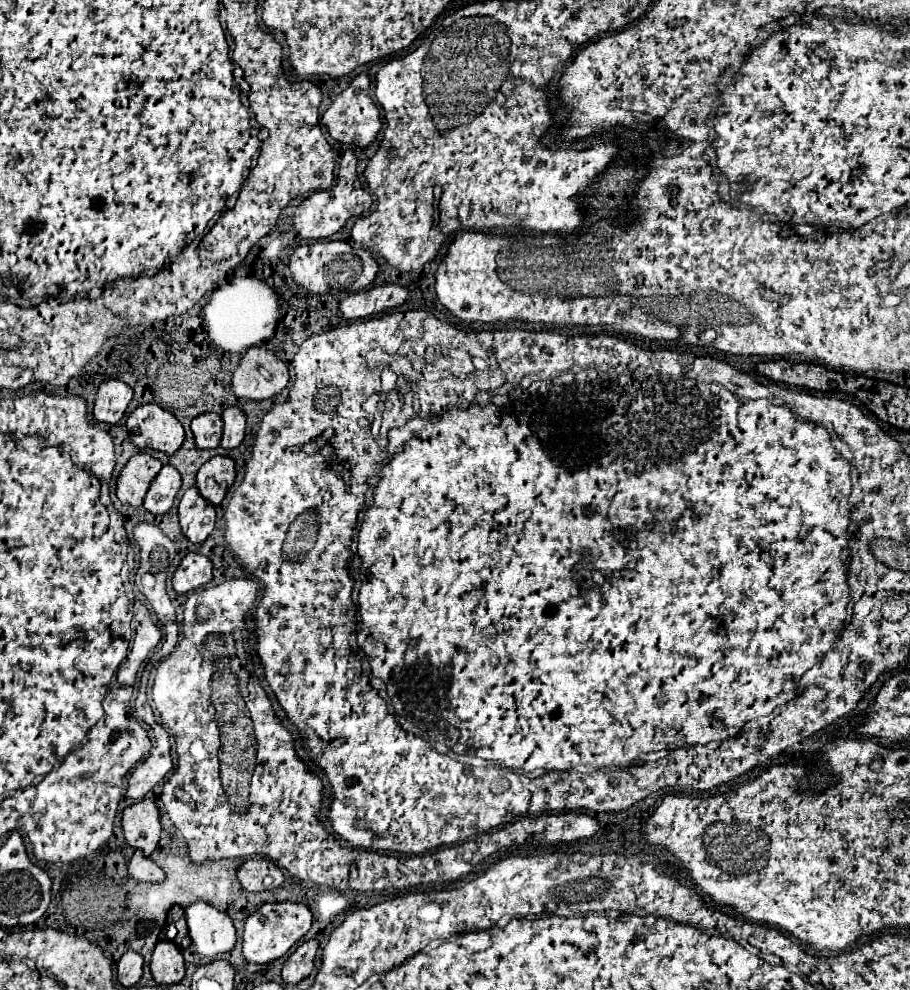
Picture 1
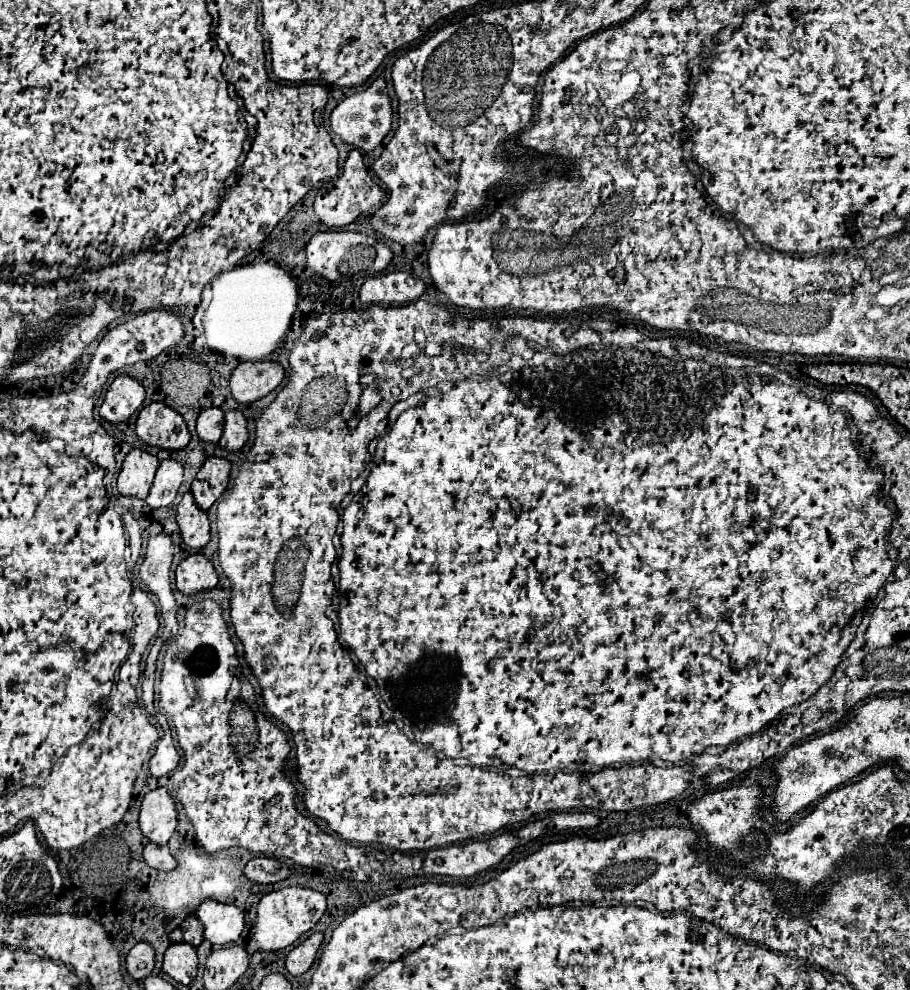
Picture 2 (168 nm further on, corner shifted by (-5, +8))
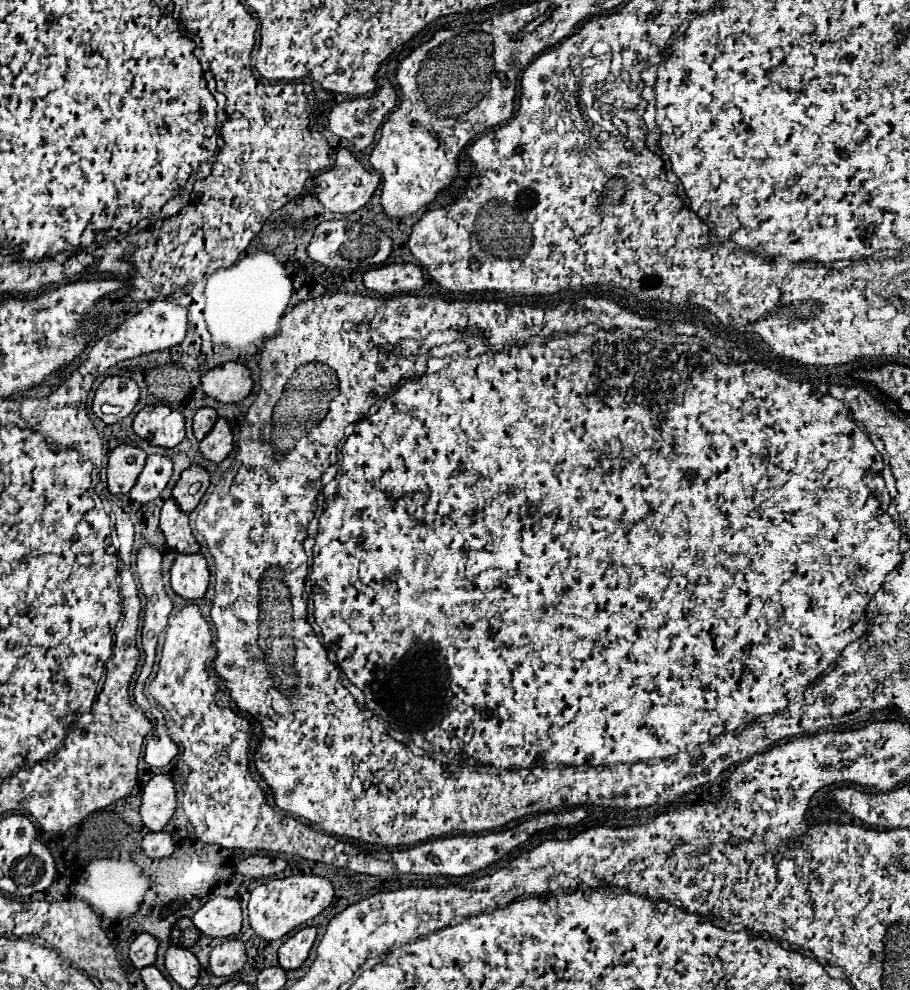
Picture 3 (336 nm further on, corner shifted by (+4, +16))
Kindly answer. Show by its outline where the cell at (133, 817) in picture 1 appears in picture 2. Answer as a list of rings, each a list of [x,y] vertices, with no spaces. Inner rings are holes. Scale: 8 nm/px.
[[[156,788],[148,792],[142,800],[142,810],[140,810],[140,828],[144,836],[150,842],[164,846],[174,834],[176,824],[178,824],[176,802],[168,794],[168,790]]]

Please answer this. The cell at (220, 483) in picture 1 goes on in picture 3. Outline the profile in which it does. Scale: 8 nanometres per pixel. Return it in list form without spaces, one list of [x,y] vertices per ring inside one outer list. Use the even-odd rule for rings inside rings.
[[[191,464],[187,470],[183,470],[179,482],[175,484],[173,498],[183,512],[191,512],[195,510],[207,488],[209,488],[209,472],[199,464]]]

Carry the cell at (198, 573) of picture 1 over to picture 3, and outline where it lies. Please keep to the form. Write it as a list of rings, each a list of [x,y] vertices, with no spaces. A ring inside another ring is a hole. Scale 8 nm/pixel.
[[[177,554],[171,566],[171,588],[185,600],[199,600],[209,586],[209,566],[201,554]]]

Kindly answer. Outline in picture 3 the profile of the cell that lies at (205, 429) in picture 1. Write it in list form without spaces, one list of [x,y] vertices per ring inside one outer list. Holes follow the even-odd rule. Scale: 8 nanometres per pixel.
[[[199,408],[193,418],[193,434],[197,440],[203,440],[203,436],[213,428],[217,422],[217,412],[213,408]]]

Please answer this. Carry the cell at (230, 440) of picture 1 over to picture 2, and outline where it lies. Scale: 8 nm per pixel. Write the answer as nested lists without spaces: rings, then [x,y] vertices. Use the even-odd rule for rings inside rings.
[[[230,410],[226,412],[226,424],[224,424],[224,434],[218,442],[220,448],[238,452],[244,448],[248,442],[248,430],[246,430],[246,418],[240,410]]]

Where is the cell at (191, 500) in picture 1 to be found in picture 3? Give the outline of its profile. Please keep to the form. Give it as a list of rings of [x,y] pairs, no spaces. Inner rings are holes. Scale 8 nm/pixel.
[[[173,498],[165,500],[159,526],[171,550],[179,554],[195,554],[199,550],[199,544],[195,542],[191,526],[189,526],[189,514],[181,512],[179,504],[175,504]]]

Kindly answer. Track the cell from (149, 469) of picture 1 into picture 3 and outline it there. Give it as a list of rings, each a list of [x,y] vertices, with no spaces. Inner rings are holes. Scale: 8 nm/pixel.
[[[121,444],[111,452],[107,464],[107,484],[111,494],[127,494],[133,488],[145,466],[145,458],[147,454],[131,444]]]

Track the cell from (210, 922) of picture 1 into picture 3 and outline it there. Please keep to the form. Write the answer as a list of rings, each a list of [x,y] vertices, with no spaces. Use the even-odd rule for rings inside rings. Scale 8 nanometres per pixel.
[[[213,898],[193,914],[193,924],[211,938],[229,938],[241,930],[241,906],[233,898]]]

